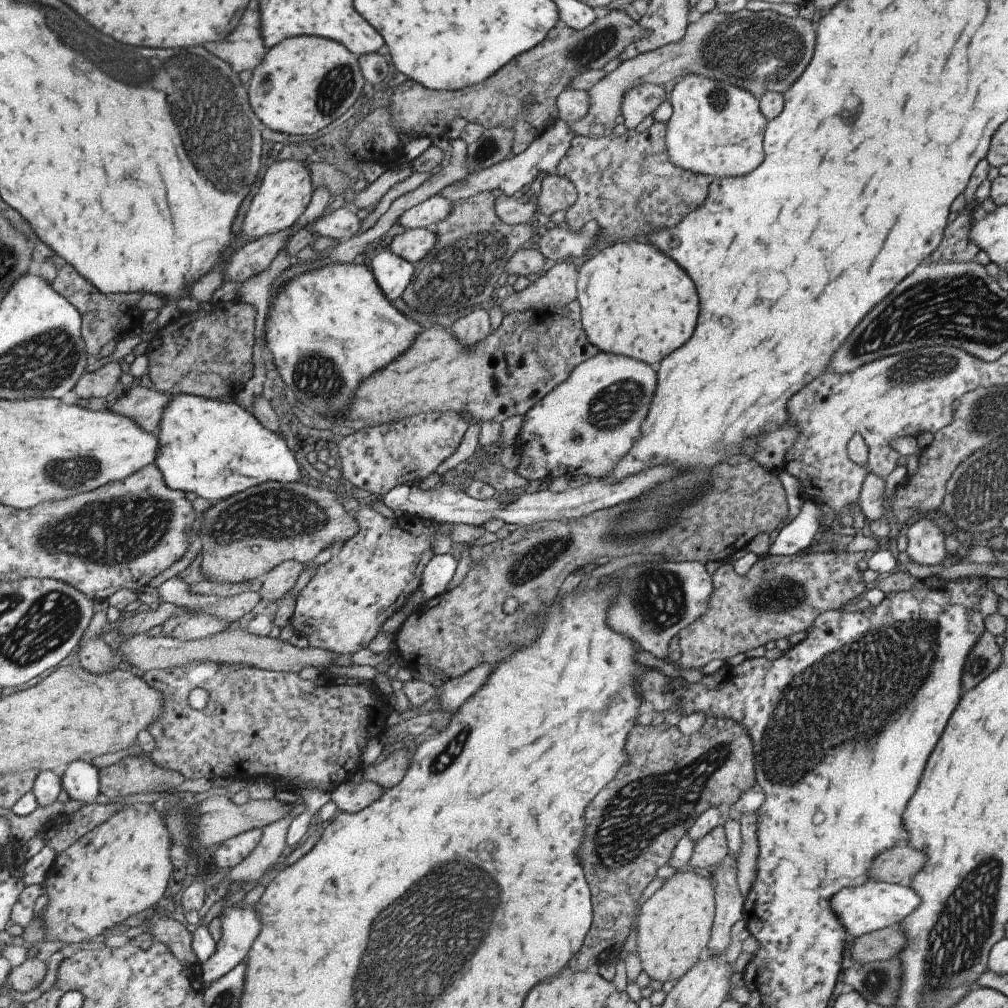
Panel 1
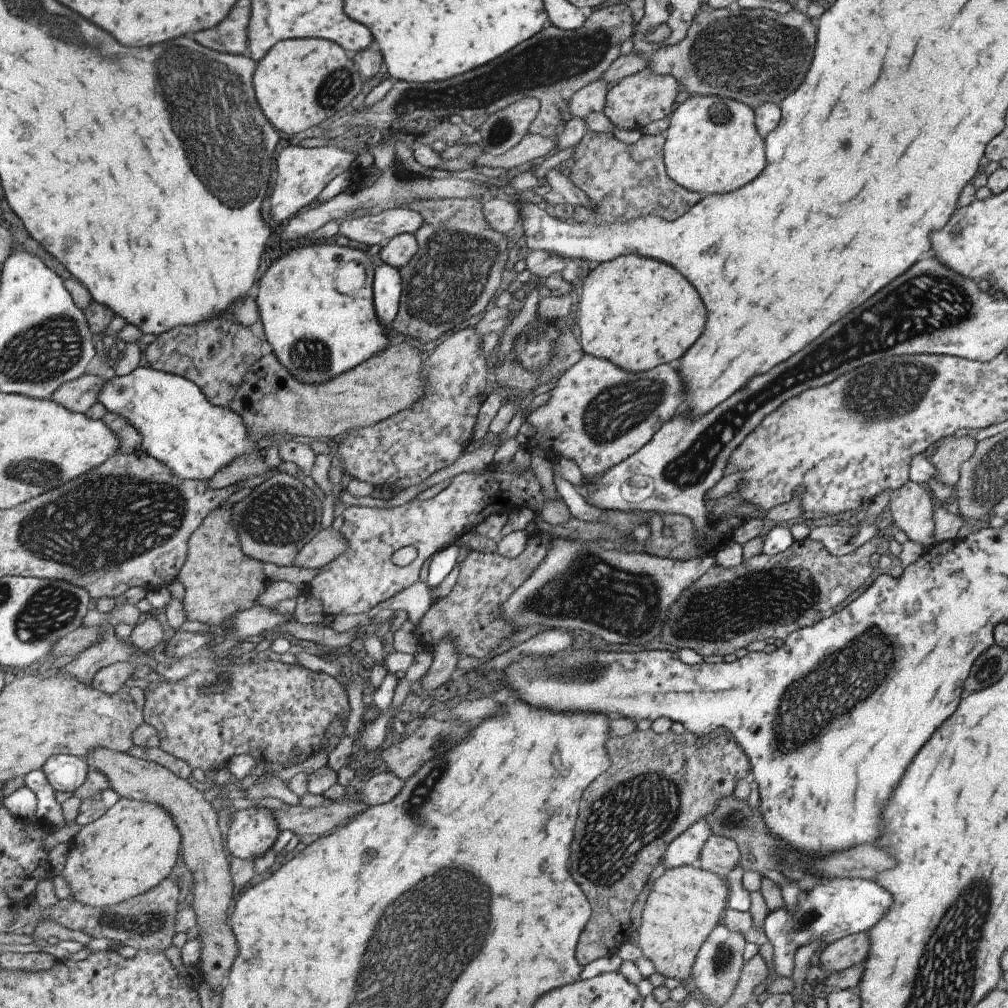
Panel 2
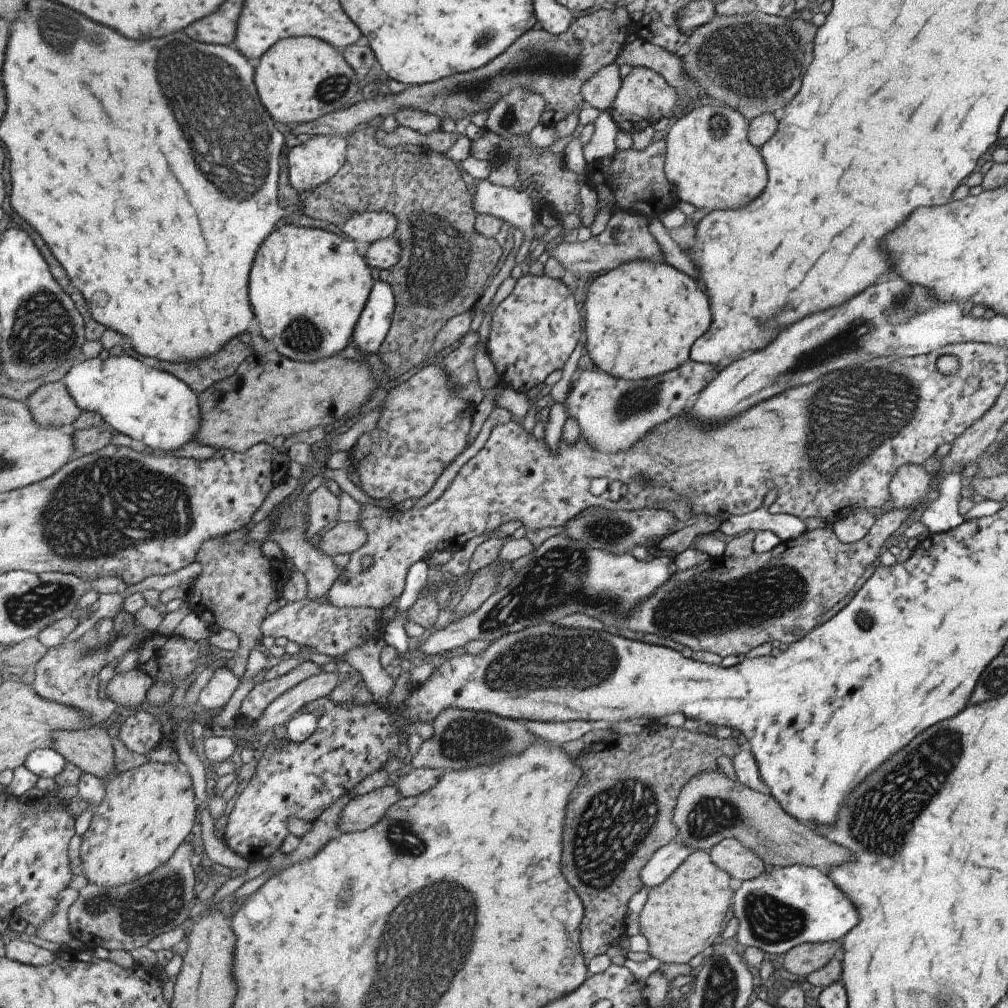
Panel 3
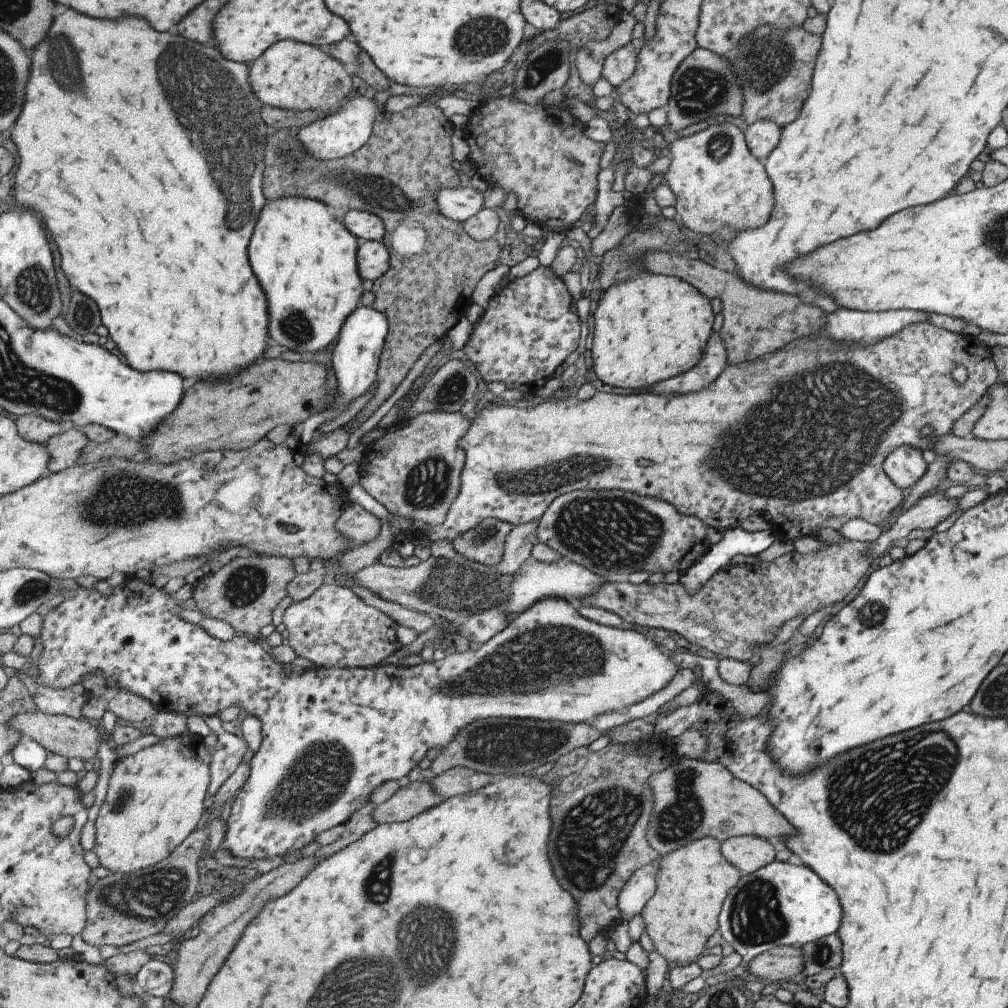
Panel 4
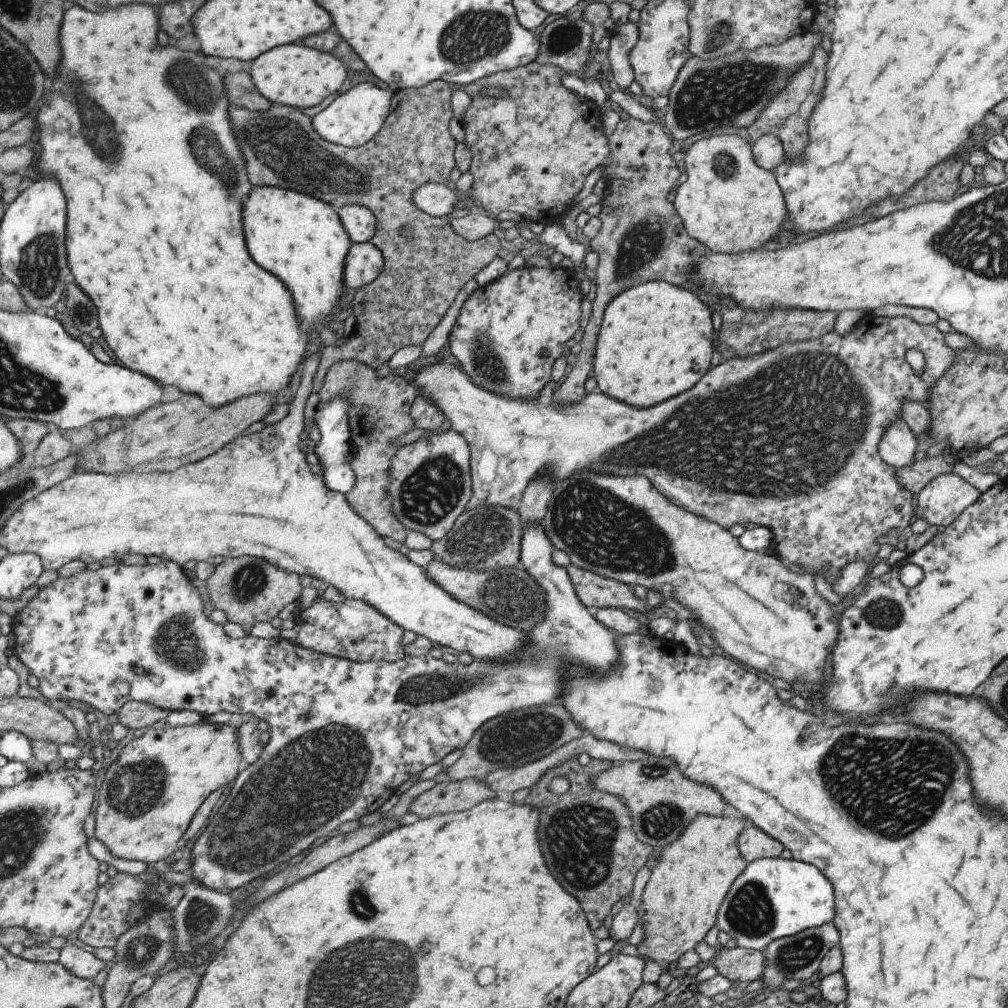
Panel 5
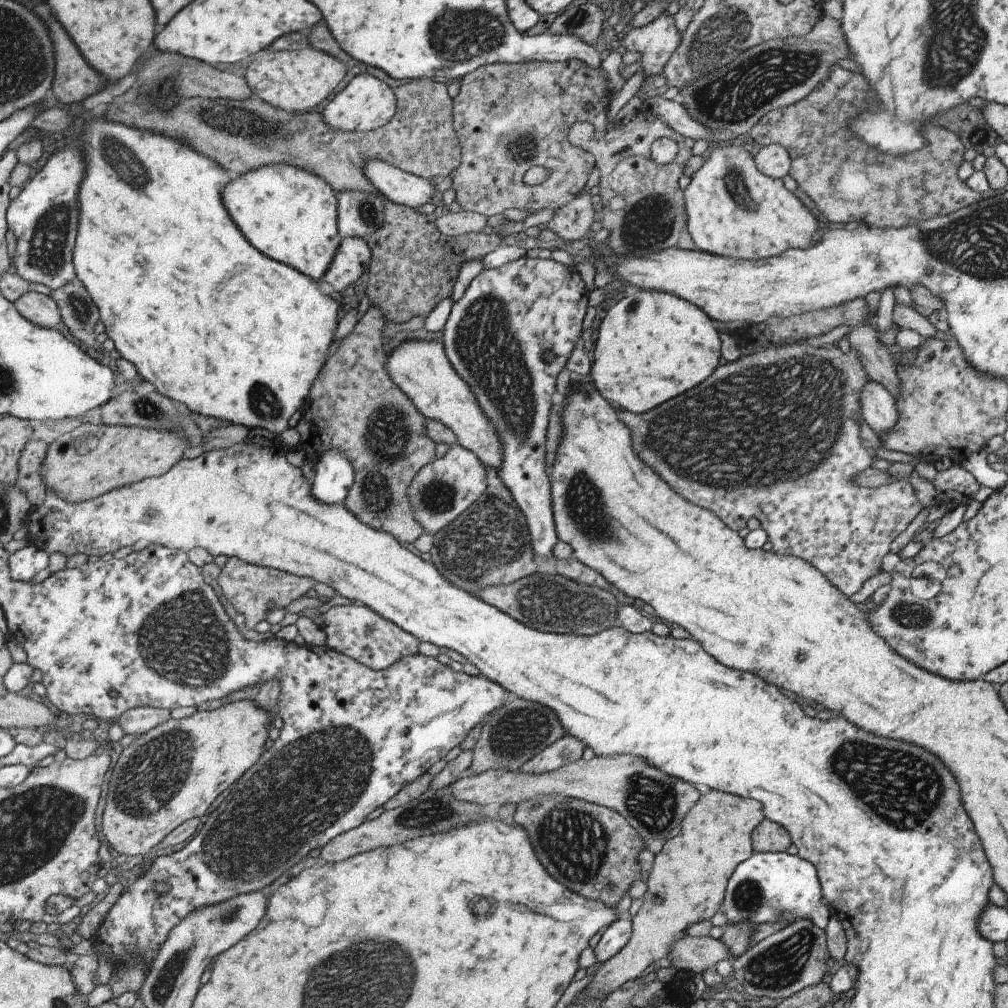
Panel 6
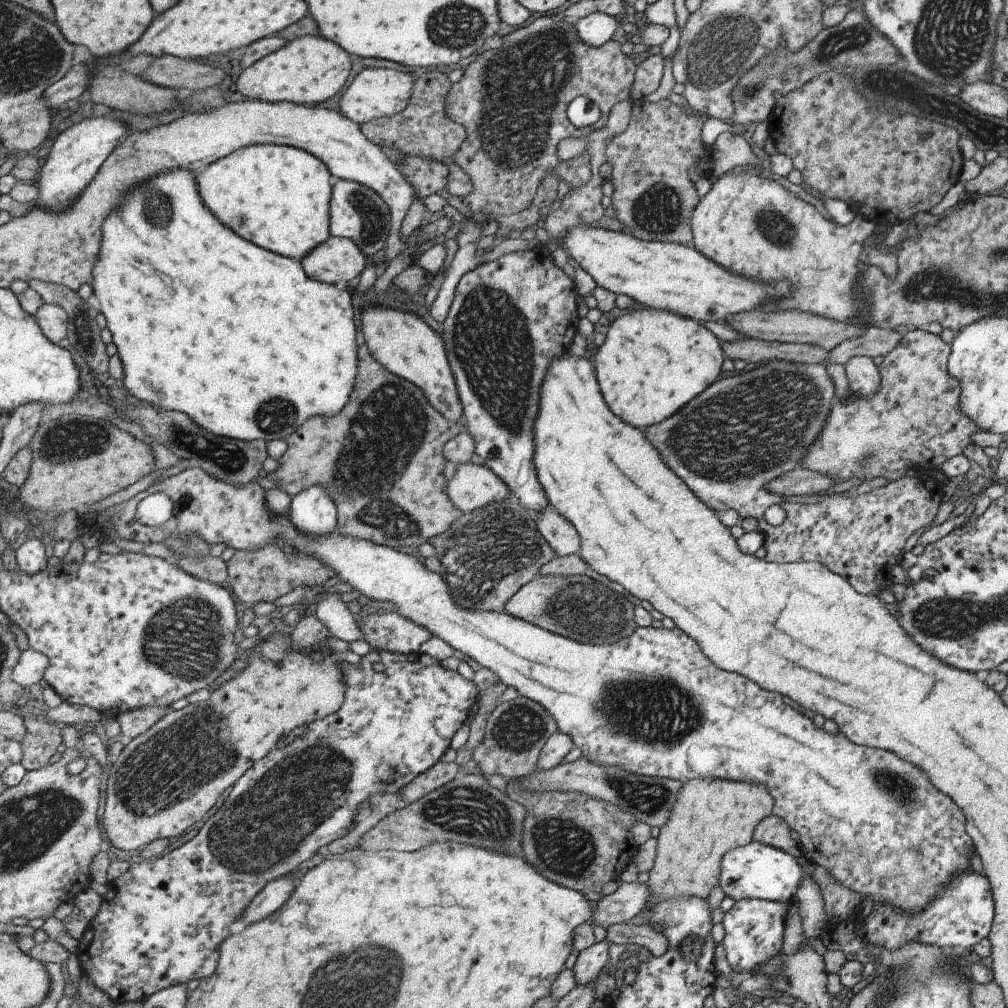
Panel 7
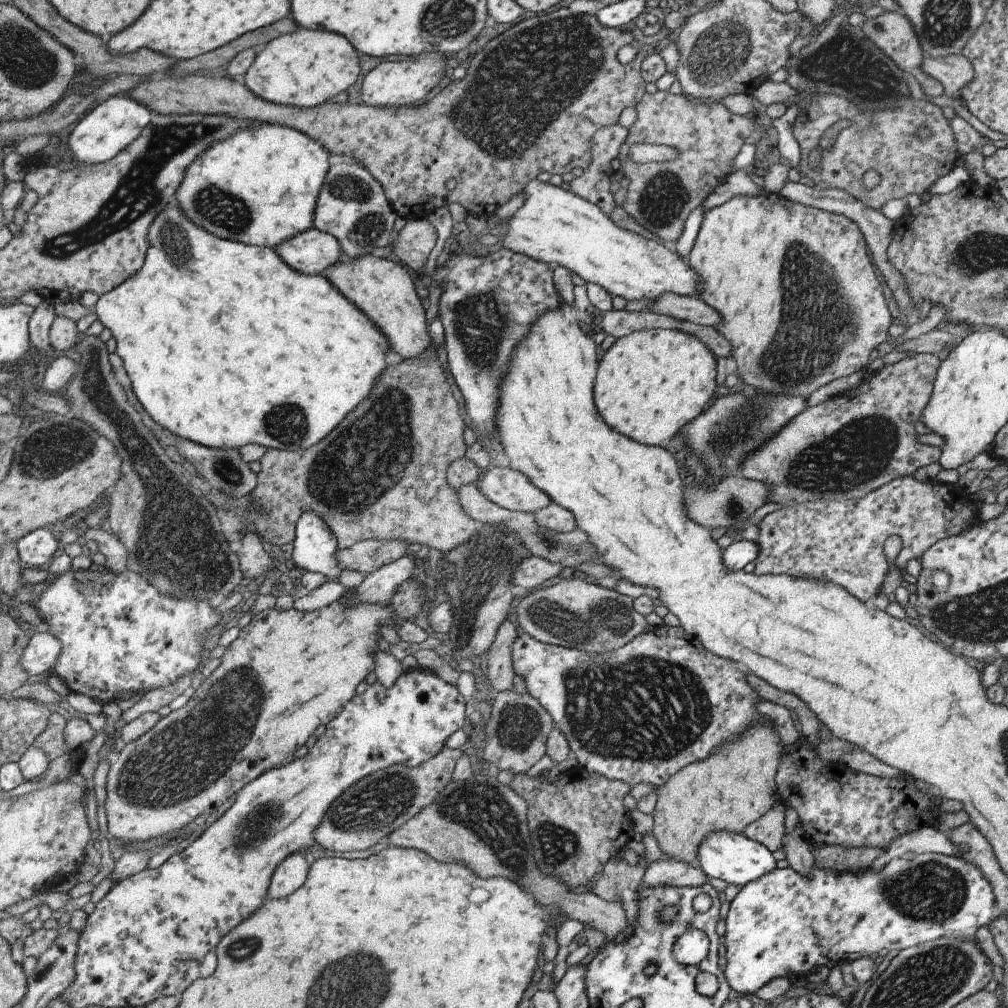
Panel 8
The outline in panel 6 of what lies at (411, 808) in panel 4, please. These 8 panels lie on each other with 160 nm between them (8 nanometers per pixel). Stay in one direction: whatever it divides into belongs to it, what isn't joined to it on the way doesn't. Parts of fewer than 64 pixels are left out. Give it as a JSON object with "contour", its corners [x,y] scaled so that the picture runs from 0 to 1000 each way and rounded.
{"contour":[[[590,750],[585,754],[569,754],[544,767],[522,767],[487,763],[477,768],[456,772],[447,778],[452,791],[475,797],[486,804],[501,797],[522,795],[541,789],[568,791],[596,799],[615,808],[627,819],[640,837],[646,833],[664,833],[674,823],[680,807],[691,796],[693,788],[686,778],[660,770],[654,764],[628,750]]]}

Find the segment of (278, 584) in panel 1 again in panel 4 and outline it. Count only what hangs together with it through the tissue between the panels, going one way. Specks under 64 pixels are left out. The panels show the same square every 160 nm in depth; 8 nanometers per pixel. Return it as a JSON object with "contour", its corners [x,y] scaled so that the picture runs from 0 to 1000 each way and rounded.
{"contour":[[[346,499],[335,518],[337,527],[347,534],[347,538],[358,541],[371,537],[381,524],[379,516],[356,499]]]}

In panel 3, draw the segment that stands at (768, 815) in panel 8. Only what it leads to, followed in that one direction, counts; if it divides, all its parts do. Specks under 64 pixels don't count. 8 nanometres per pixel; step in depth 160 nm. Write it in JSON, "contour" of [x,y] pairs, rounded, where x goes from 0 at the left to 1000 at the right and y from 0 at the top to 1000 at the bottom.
{"contour":[[[729,831],[717,832],[706,839],[702,846],[704,854],[729,873],[743,873],[757,864],[758,857],[740,839]]]}

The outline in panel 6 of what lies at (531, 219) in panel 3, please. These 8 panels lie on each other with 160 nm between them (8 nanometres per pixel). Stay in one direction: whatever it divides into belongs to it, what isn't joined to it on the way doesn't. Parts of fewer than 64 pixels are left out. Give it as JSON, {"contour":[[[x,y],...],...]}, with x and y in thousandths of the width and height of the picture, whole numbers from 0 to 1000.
{"contour":[[[368,158],[361,165],[361,174],[376,191],[391,201],[414,206],[428,201],[434,188],[429,177],[417,176],[378,158]]]}

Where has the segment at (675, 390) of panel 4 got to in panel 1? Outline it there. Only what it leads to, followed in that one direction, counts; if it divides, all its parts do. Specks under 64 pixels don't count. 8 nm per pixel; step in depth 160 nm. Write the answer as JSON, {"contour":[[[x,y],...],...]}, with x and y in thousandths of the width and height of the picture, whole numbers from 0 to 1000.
{"contour":[[[590,350],[567,365],[559,379],[518,412],[515,431],[509,440],[515,449],[510,467],[523,477],[547,477],[553,472],[563,475],[570,472],[582,472],[584,475],[600,473],[636,433],[636,421],[646,401],[648,387],[650,367],[646,363],[618,352]]]}

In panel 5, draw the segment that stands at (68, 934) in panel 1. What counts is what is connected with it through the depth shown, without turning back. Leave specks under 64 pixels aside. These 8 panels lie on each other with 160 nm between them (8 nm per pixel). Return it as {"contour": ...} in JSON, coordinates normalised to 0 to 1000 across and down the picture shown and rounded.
{"contour":[[[204,714],[190,719],[150,721],[141,731],[128,735],[103,768],[94,806],[94,830],[118,851],[139,853],[148,860],[168,854],[203,794],[217,783],[226,784],[243,760],[238,732],[238,722]]]}

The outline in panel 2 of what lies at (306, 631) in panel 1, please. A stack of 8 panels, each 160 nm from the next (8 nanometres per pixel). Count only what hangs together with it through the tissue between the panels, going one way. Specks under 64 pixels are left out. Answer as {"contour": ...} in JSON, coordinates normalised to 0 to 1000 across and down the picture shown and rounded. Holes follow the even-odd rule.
{"contour":[[[509,455],[501,461],[484,460],[481,465],[458,468],[451,471],[448,477],[431,493],[423,496],[408,495],[397,502],[386,505],[374,503],[344,503],[340,508],[340,522],[338,527],[345,538],[345,545],[330,558],[322,561],[316,569],[309,575],[303,585],[311,592],[316,592],[321,597],[321,607],[327,614],[334,609],[364,609],[370,601],[378,599],[403,583],[410,581],[420,567],[420,558],[428,552],[432,552],[437,546],[447,541],[453,541],[459,531],[469,528],[477,518],[481,518],[489,510],[500,510],[503,507],[512,507],[521,502],[533,512],[539,504],[537,482],[531,474],[526,463],[514,468]],[[402,542],[410,542],[414,545],[414,554],[400,563],[390,558],[390,550]]]}

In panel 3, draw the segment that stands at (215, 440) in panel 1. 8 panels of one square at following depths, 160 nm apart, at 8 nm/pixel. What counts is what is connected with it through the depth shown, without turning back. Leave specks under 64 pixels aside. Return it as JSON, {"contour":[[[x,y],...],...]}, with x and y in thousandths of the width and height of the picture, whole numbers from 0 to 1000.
{"contour":[[[128,349],[128,352],[122,350],[120,353],[108,352],[104,357],[98,354],[83,356],[71,363],[68,371],[64,372],[61,379],[67,384],[72,399],[75,399],[82,409],[100,410],[114,429],[138,437],[145,443],[155,447],[170,448],[173,444],[180,444],[187,438],[194,438],[201,425],[202,411],[195,389],[187,380],[176,375],[176,372],[156,366],[147,357],[134,350]]]}

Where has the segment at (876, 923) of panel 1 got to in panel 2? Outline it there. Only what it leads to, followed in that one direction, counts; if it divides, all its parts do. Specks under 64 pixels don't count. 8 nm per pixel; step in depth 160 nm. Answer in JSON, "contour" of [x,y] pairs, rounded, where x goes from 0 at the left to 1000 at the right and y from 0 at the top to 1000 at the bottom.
{"contour":[[[822,871],[814,873],[806,882],[793,885],[789,901],[783,905],[779,898],[762,903],[757,911],[757,925],[767,939],[767,956],[770,968],[784,969],[787,947],[792,940],[803,938],[807,933],[823,936],[838,928],[858,926],[876,910],[885,898],[885,889],[867,875]]]}

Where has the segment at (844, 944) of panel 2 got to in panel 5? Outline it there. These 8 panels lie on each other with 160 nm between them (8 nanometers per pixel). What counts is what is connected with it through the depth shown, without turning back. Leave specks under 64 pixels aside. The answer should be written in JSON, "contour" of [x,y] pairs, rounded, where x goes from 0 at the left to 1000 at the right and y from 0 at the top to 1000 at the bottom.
{"contour":[[[735,939],[707,940],[704,950],[709,964],[726,975],[741,975],[754,970],[758,952],[755,943],[751,941],[736,941]]]}

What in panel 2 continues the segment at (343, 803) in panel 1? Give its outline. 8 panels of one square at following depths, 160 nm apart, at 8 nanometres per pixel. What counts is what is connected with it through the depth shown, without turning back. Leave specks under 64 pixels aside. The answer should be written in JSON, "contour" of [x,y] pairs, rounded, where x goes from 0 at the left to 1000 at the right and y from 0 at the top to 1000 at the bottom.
{"contour":[[[383,764],[371,769],[358,784],[358,794],[366,800],[388,796],[402,782],[403,774],[396,772],[390,765]]]}

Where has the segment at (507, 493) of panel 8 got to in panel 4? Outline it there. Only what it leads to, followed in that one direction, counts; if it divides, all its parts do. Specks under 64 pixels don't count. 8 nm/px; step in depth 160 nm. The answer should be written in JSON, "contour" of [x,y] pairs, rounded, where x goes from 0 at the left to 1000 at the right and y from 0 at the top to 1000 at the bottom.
{"contour":[[[442,409],[422,410],[388,424],[377,438],[364,443],[356,476],[392,513],[438,521],[458,485],[463,454],[459,435],[467,425],[467,416]]]}

